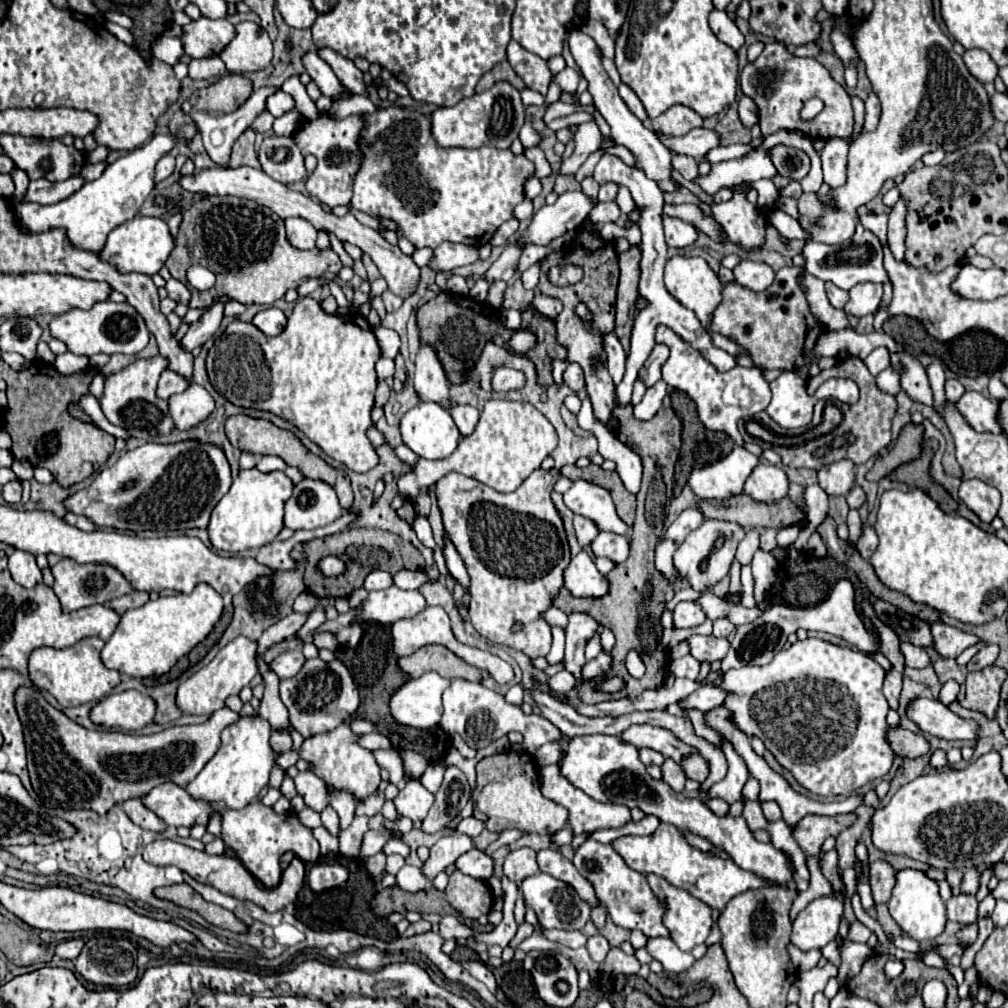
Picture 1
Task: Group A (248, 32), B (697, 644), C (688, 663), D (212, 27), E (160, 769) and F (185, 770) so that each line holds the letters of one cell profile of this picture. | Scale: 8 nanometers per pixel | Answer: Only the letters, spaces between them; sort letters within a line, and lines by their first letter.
A
B
C
D
E F

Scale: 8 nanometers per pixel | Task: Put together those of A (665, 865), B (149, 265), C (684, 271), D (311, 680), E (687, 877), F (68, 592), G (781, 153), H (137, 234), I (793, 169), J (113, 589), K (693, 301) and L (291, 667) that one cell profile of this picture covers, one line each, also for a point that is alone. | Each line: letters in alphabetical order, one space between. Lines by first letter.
A E
B H
C K
D
F J
G I
L

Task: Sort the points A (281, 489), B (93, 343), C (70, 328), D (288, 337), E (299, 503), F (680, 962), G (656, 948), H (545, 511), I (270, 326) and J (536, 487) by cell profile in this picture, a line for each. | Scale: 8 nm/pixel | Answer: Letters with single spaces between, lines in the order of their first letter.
A
B C
D
E
F G
H J
I

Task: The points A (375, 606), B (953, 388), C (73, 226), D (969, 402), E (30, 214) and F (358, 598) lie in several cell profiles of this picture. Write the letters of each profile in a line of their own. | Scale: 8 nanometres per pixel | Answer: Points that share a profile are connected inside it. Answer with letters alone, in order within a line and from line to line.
A
B
C E
D
F

